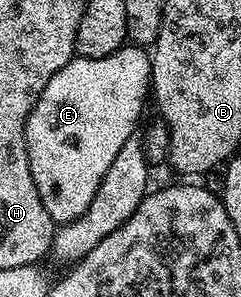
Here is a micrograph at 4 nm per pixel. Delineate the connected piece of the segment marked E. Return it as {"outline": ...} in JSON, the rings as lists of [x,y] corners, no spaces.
{"outline":[[[125,44],[117,52],[113,52],[104,58],[72,58],[71,62],[52,76],[49,84],[45,86],[38,101],[35,102],[31,114],[27,118],[26,140],[27,151],[29,152],[29,168],[33,172],[33,184],[37,184],[37,192],[41,196],[41,204],[45,204],[45,212],[49,212],[51,219],[57,224],[76,222],[80,216],[89,208],[95,193],[99,191],[99,185],[103,182],[103,177],[109,172],[109,168],[117,160],[117,152],[136,133],[135,125],[139,122],[139,117],[143,114],[143,101],[148,101],[151,89],[151,56],[144,47],[134,44]]]}

